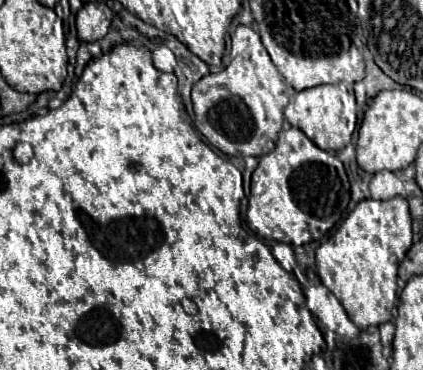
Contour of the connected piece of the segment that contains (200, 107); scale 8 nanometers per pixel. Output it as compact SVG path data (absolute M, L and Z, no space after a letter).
M239 25L231 35L231 63L221 73L209 73L203 79L199 79L193 85L191 99L193 99L193 111L195 111L195 121L193 121L195 127L213 147L217 147L221 153L231 157L233 155L255 157L255 155L271 153L271 149L275 149L277 135L283 127L283 109L289 103L281 73L275 69L259 35L245 25Z

